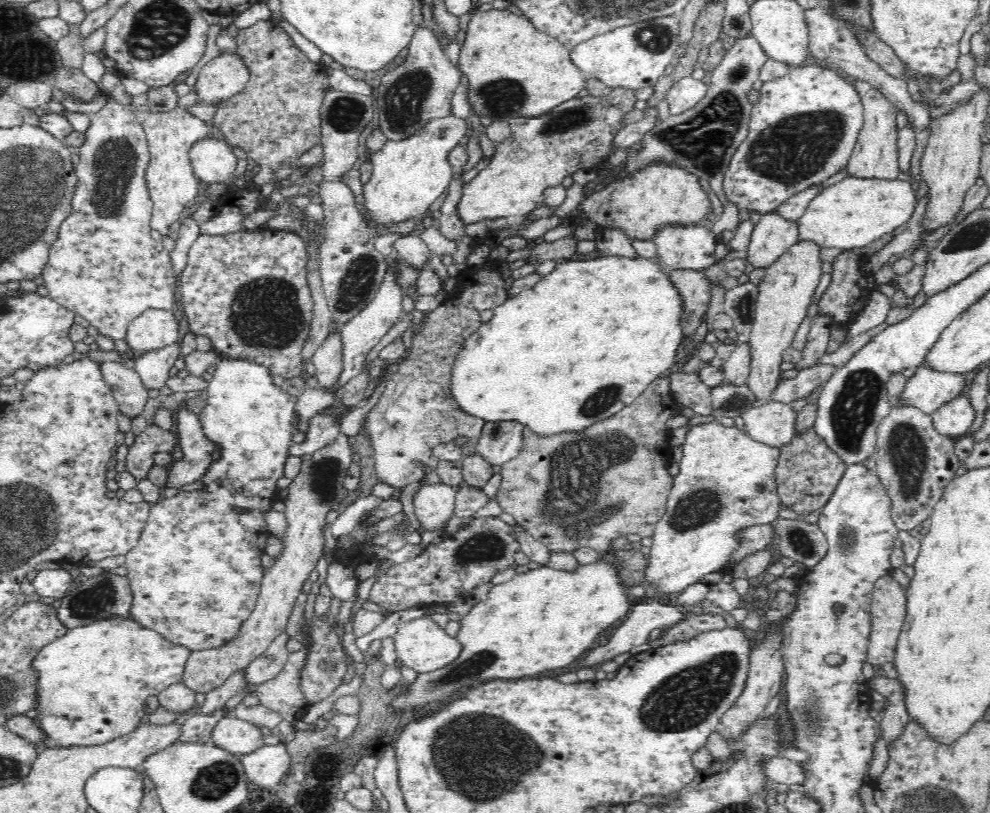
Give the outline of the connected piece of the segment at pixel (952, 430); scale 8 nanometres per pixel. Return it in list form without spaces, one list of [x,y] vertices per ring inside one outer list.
[[[956,396],[931,415],[931,426],[940,436],[954,437],[971,423],[973,410],[965,396]]]

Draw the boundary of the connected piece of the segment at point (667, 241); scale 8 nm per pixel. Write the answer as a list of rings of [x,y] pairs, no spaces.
[[[705,223],[690,227],[663,227],[653,239],[659,265],[671,271],[703,270],[715,264],[716,235]]]

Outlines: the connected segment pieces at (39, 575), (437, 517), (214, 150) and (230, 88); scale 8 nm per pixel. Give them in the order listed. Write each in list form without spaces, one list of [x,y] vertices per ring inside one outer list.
[[[50,568],[34,571],[28,578],[28,581],[32,582],[33,592],[45,601],[60,598],[70,588],[72,580],[74,578],[68,571],[50,570]]]
[[[444,483],[422,485],[412,502],[419,530],[442,529],[455,512],[456,489]]]
[[[200,137],[187,150],[189,159],[197,178],[206,182],[229,182],[236,170],[236,156],[232,147],[218,138]]]
[[[233,52],[208,60],[196,74],[196,84],[192,92],[198,102],[208,106],[218,106],[238,94],[247,79],[247,70]]]

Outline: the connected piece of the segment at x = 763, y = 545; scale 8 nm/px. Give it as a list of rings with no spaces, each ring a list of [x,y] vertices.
[[[752,523],[744,525],[733,532],[737,547],[732,549],[719,570],[722,574],[731,574],[732,570],[750,554],[768,550],[776,539],[773,523]]]

